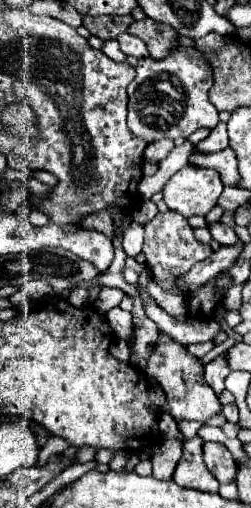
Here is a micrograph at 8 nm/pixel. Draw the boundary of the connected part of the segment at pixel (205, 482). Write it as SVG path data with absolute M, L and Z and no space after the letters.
M196 436L184 442L184 454L174 472L174 482L178 486L196 488L202 492L218 492L218 480L208 472L202 460L202 440Z

